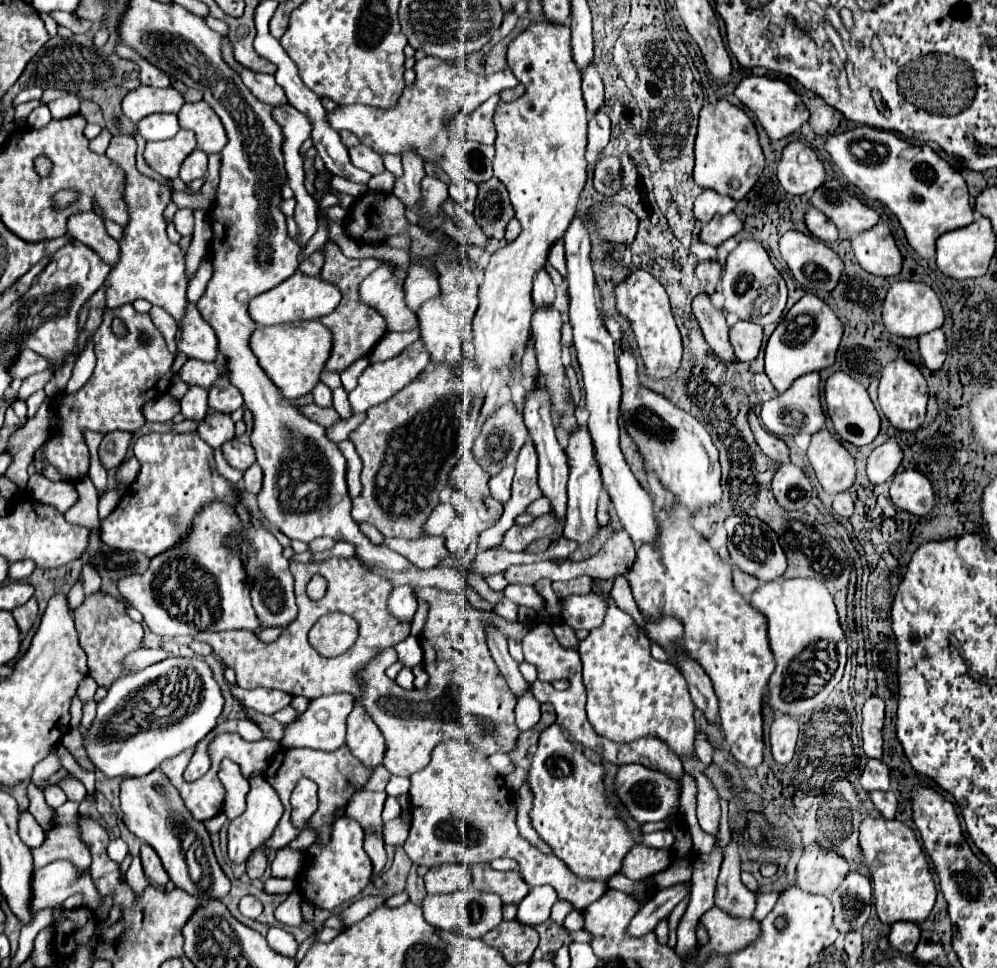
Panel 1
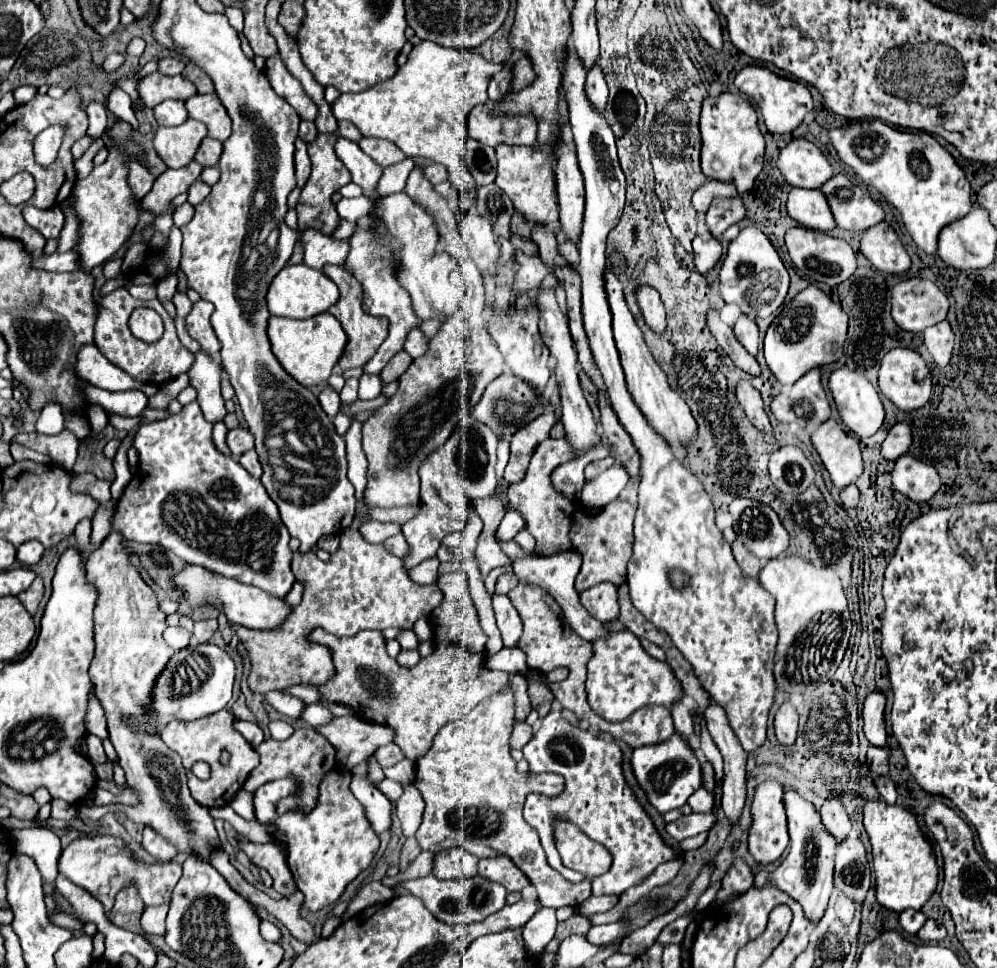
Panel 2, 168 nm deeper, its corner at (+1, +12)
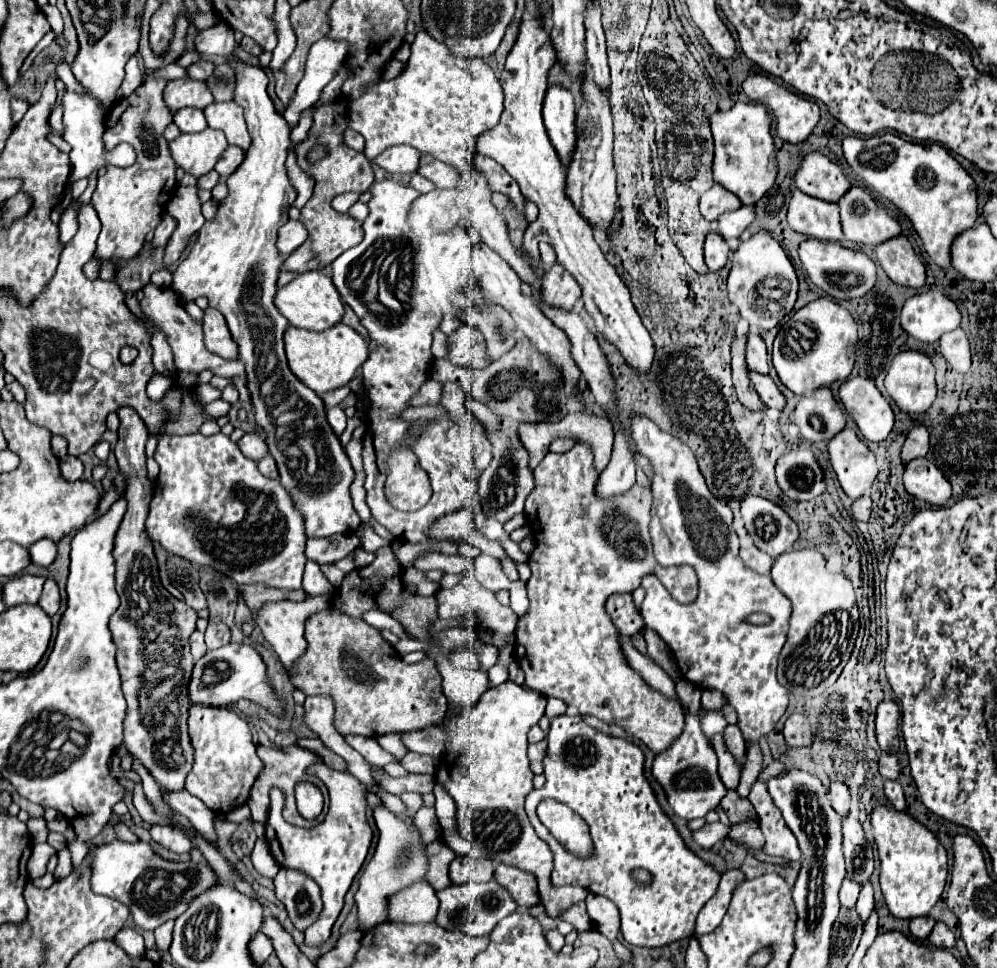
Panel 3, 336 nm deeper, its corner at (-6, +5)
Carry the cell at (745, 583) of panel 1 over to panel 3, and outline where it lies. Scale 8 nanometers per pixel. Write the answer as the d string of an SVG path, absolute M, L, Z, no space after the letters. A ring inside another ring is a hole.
M742 546L740 548L740 558L754 572L758 572L758 574L770 574L772 560L770 560L770 556L766 556L766 552L758 550L756 546Z

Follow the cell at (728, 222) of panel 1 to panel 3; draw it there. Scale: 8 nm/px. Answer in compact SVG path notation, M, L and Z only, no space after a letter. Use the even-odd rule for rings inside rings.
M742 206L736 212L724 212L718 218L718 232L724 240L738 238L754 220L754 206Z

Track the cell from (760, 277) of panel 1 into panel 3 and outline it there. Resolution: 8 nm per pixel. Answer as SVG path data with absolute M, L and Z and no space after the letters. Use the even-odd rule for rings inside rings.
M758 232L750 240L740 242L738 250L732 256L732 268L728 276L728 298L732 304L738 306L740 316L748 320L750 326L772 330L794 308L796 292L796 272L782 246L768 232Z

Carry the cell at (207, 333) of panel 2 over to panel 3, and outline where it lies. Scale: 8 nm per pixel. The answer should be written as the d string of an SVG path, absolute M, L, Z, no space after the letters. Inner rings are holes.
M208 308L204 312L202 322L204 322L202 324L202 328L204 328L204 346L212 354L218 354L218 356L222 356L226 360L236 360L238 346L236 346L236 342L232 340L230 332L228 332L224 316L218 310Z

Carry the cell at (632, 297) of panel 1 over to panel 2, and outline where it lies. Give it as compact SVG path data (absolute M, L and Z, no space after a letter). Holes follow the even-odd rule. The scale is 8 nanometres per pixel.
M639 287L635 295L637 295L639 307L643 311L643 317L645 317L647 325L655 333L663 333L665 331L665 309L663 309L659 293L651 287Z

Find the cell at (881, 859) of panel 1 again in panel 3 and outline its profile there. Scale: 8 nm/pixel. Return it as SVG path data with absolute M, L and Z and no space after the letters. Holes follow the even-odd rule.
M878 806L872 810L872 828L880 858L880 886L890 912L896 918L908 920L928 914L940 900L946 884L948 858L944 846L918 820L892 806Z

